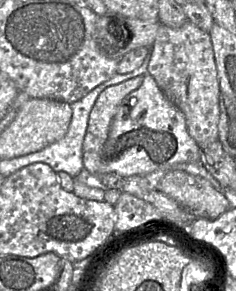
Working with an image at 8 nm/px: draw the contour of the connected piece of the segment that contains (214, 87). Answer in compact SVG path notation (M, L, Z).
M190 21L179 28L160 26L155 41L150 47L147 74L155 79L167 99L184 114L188 133L200 148L218 141L220 87L213 46L208 32L203 31Z

